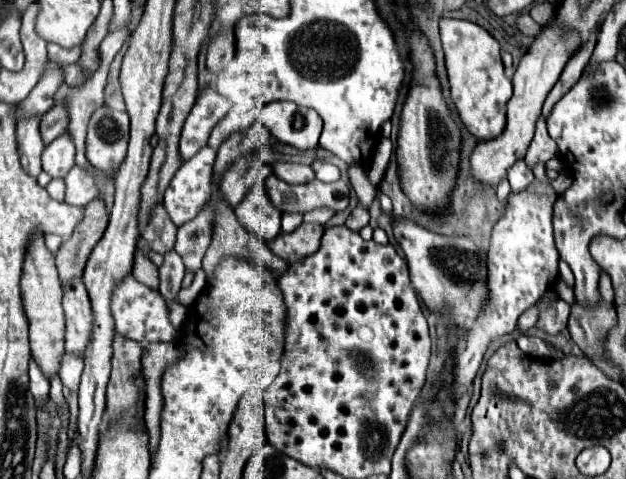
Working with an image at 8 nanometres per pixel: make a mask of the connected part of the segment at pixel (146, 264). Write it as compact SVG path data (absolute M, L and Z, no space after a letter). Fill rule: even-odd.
M141 246L137 248L137 258L133 260L133 276L135 276L141 284L149 286L151 290L157 290L157 288L159 288L159 270L157 270L157 266L149 260L147 252L145 252Z

